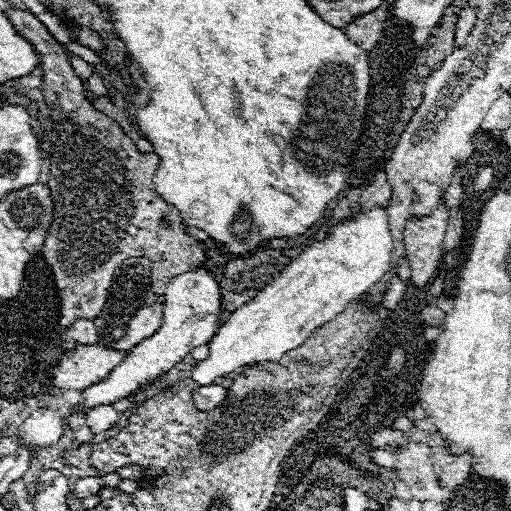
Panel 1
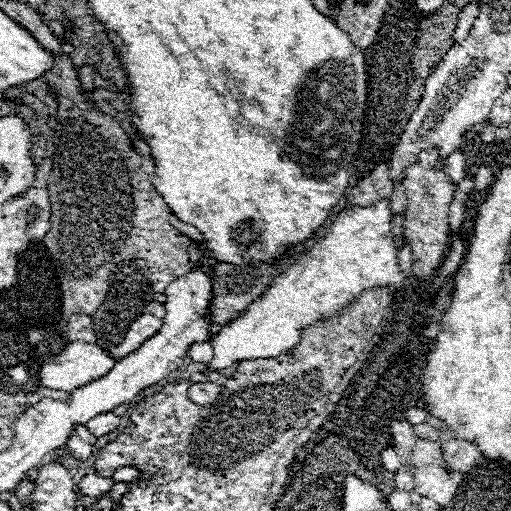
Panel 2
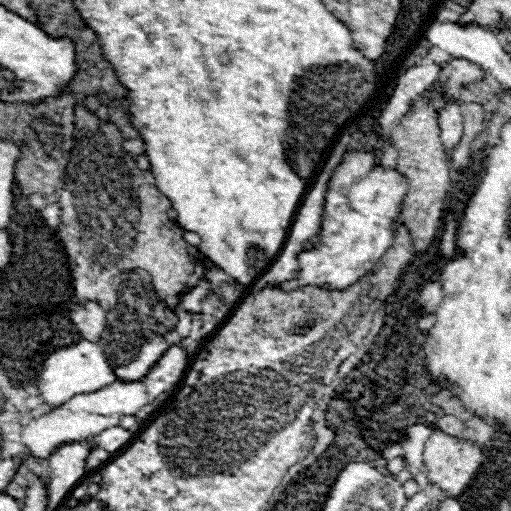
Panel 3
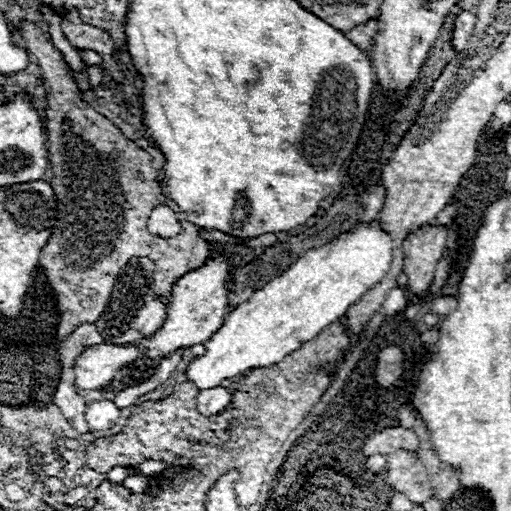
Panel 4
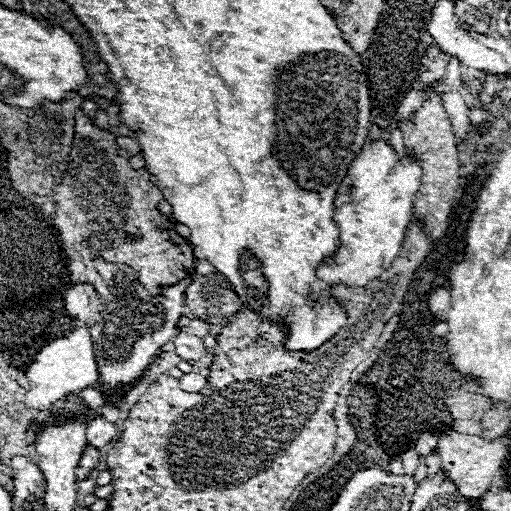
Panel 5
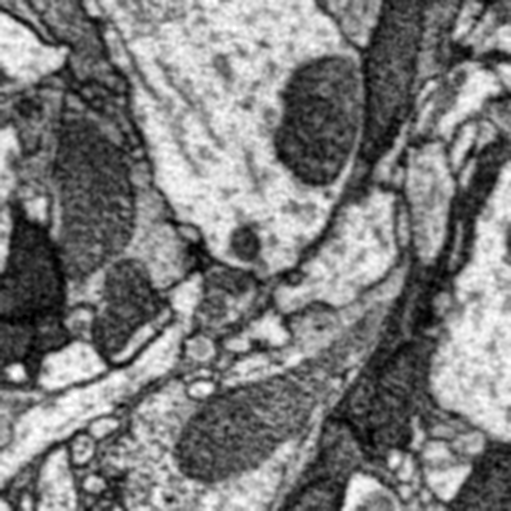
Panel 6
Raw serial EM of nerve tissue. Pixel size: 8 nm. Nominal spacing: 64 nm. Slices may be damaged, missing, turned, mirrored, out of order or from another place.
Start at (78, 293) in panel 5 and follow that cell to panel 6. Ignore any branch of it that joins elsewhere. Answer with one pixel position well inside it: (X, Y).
(80, 323)

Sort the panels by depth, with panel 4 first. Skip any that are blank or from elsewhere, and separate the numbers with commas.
4, 1, 2, 6, 3, 5

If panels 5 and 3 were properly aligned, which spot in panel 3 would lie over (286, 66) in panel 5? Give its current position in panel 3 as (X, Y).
(294, 72)

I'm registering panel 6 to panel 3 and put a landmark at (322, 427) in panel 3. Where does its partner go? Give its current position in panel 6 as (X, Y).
(331, 434)

